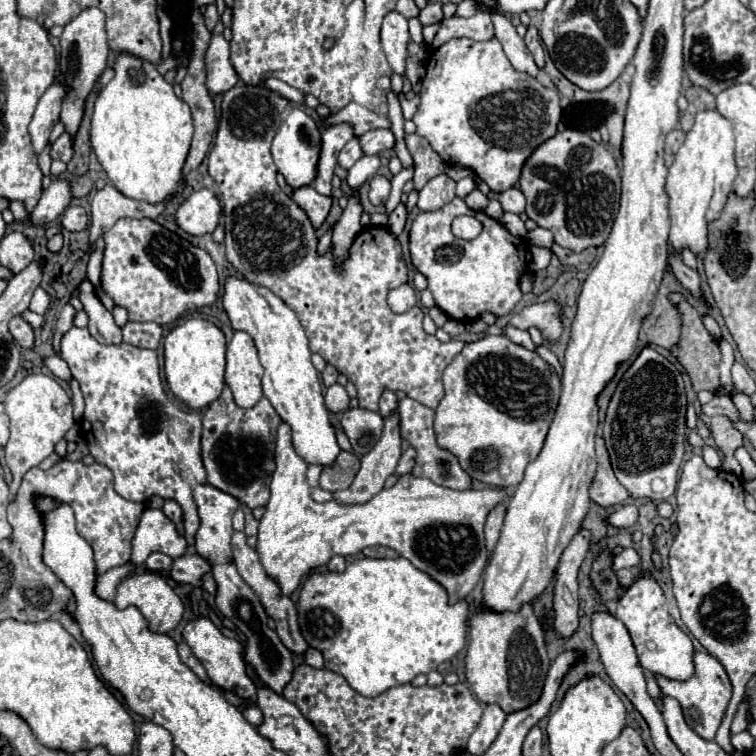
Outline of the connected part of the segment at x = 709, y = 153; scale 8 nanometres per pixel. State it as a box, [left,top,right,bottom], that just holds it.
[667,110,737,256]

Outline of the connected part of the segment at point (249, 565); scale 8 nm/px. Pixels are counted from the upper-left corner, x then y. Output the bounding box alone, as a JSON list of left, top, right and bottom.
[231,532,307,654]

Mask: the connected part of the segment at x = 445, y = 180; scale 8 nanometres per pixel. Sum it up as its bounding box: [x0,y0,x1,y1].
[419,174,455,210]

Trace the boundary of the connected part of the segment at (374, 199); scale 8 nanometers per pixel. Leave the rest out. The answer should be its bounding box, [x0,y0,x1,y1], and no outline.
[369,176,391,206]

